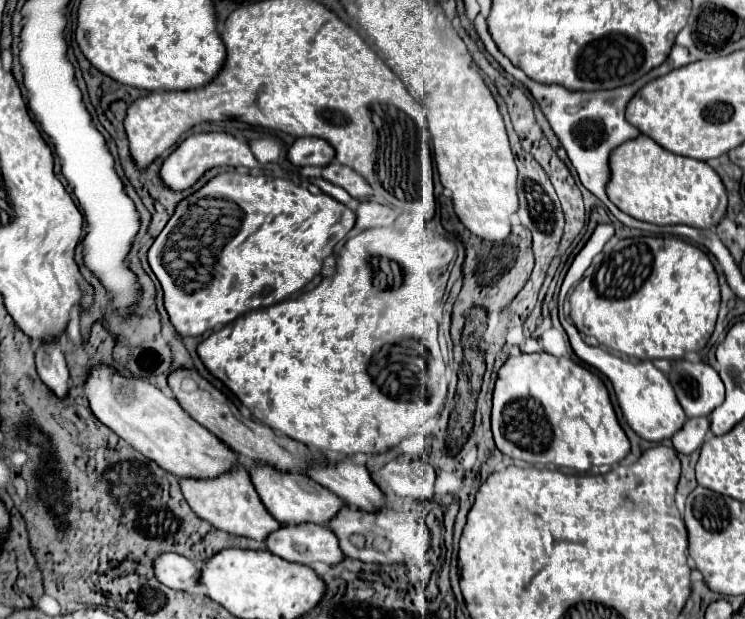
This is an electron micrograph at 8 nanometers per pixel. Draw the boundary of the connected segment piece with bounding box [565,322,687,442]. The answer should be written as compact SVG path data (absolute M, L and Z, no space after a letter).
M565 324L565 332L569 334L569 342L571 342L571 348L573 352L583 360L587 362L589 366L597 368L599 372L603 372L611 382L613 382L613 388L615 388L615 394L617 394L617 400L619 400L619 406L623 410L623 416L627 420L627 424L643 438L643 440L649 440L649 442L661 442L665 438L671 438L687 420L683 408L679 406L679 400L673 392L673 386L671 382L667 380L667 376L655 368L653 361L651 360L639 360L634 356L623 355L623 352L614 353L607 352L603 348L593 348L593 346L587 346L577 328L573 324Z

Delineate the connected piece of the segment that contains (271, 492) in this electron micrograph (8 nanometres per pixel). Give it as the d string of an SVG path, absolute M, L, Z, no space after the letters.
M257 462L257 466L253 466L253 470L249 470L249 472L251 472L249 476L255 484L255 490L261 496L261 502L271 512L271 516L275 520L279 520L281 524L307 524L307 522L329 524L331 518L343 508L343 502L337 498L337 494L333 494L325 486L317 484L309 476L277 472L275 468L265 466L261 462Z

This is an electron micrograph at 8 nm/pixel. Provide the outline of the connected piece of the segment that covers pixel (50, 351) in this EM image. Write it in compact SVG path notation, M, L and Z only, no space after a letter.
M49 342L49 344L39 344L37 354L37 372L43 380L43 384L57 394L57 398L65 398L69 390L69 370L61 352L59 342Z

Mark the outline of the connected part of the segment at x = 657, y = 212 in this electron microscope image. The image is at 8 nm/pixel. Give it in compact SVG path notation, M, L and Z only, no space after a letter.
M639 136L635 140L629 140L611 154L611 182L607 186L607 194L611 202L617 208L621 208L625 214L659 226L687 224L693 228L715 228L717 222L727 212L727 190L719 174L707 162L673 154L663 146L659 146L655 140L651 140L649 136Z

